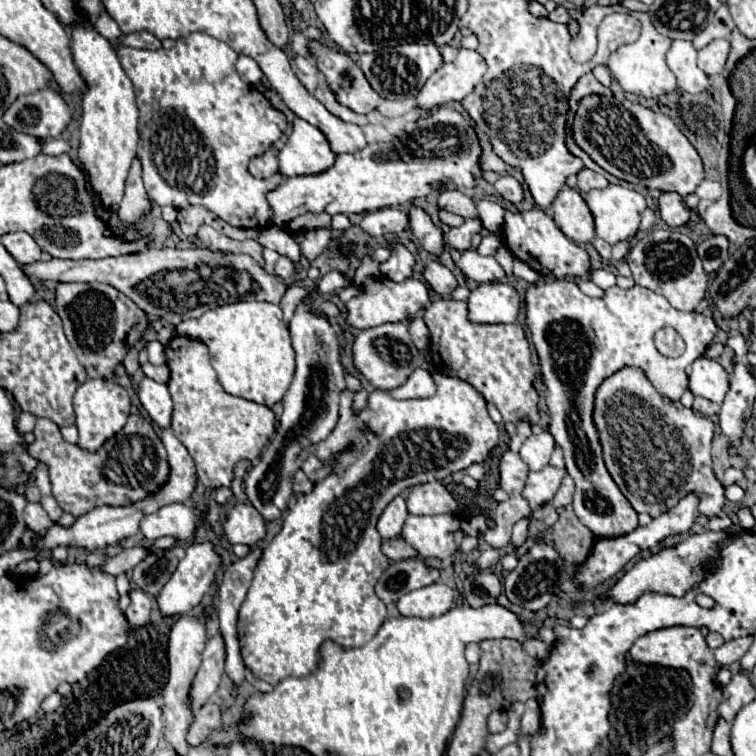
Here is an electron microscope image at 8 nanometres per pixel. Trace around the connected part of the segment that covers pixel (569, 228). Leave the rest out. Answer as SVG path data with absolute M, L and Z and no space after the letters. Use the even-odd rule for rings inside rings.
M563 186L555 202L551 204L551 212L553 212L555 224L569 240L577 244L593 242L595 238L593 216L589 208L585 206L585 200L579 194L579 190Z

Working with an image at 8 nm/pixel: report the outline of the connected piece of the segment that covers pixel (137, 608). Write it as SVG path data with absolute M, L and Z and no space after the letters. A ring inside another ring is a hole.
M129 590L129 598L131 604L125 612L127 620L131 626L145 626L149 624L149 616L151 616L151 600L143 590Z

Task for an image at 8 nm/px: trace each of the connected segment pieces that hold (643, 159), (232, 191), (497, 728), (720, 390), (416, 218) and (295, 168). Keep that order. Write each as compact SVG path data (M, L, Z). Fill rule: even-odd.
M585 96L573 122L573 136L603 170L631 184L641 182L645 188L687 196L693 194L705 178L697 150L675 122L665 114L657 114L629 100L623 100L619 108L607 96Z
M193 32L179 38L171 50L135 50L119 46L117 58L131 78L135 88L135 98L139 106L139 148L137 158L143 166L143 182L149 198L157 206L185 208L185 198L189 204L203 206L217 214L221 220L239 228L265 228L273 224L273 212L265 194L283 182L281 174L269 178L253 178L247 164L253 156L263 154L275 140L281 138L287 128L285 116L275 110L269 100L255 90L255 86L241 80L235 70L237 52L225 42Z
M493 712L489 716L489 732L491 734L497 734L497 732L503 732L507 726L507 714L505 712Z
M707 356L697 358L689 376L689 390L693 392L693 396L701 396L715 404L721 404L729 390L729 378L725 368Z
M411 206L409 208L409 226L413 230L413 234L419 238L421 246L431 252L431 254L441 254L443 250L443 232L441 228L437 228L431 218L427 216L427 212L419 206Z
M301 118L293 120L293 132L285 146L279 150L277 158L279 172L283 176L319 174L335 162L335 154L329 150L325 136Z

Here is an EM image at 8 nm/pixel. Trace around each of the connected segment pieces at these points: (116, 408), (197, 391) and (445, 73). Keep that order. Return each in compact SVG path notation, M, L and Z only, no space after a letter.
M87 380L77 388L73 396L73 408L77 414L75 426L79 430L77 446L87 452L97 452L107 438L115 436L125 426L131 402L119 384L113 384L111 380Z
M175 336L167 344L165 354L171 370L171 380L167 386L175 404L171 428L191 452L199 482L205 488L229 486L233 480L235 462L241 458L255 460L269 436L275 432L275 412L269 406L227 394L217 380L209 350L203 342Z
M461 48L451 64L443 64L419 90L417 106L421 110L431 110L433 106L443 106L451 102L461 102L473 92L473 86L485 74L485 60L475 50Z

